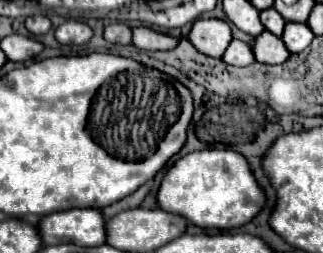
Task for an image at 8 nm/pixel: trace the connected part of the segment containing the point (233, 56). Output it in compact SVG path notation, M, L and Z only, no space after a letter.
M233 39L227 47L227 51L223 53L221 61L225 61L227 65L235 65L235 67L247 67L255 61L255 57L253 57L253 51L251 51L249 45L245 45L243 41Z

